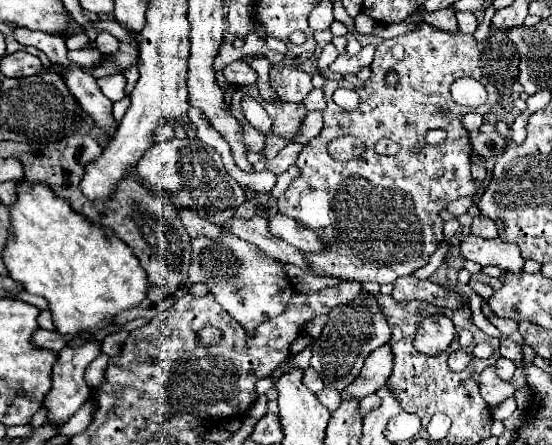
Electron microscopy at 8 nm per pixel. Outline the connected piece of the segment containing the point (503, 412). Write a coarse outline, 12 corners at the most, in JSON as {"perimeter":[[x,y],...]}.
{"perimeter":[[515,398],[503,400],[493,418],[505,420],[517,408]]}

